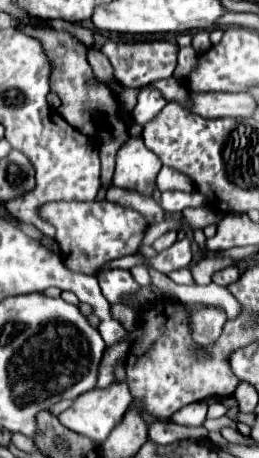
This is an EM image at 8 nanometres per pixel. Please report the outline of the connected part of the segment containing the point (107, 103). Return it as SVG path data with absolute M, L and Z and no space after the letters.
M26 24L24 32L38 38L48 54L48 58L52 60L52 76L50 76L50 86L54 92L58 92L58 96L62 98L62 106L58 108L58 112L62 114L62 118L78 128L82 134L86 134L88 138L94 138L100 146L100 160L102 160L102 186L110 186L112 182L112 172L114 172L114 156L118 152L118 148L126 142L128 138L128 130L124 120L120 120L118 116L118 100L114 98L114 94L108 88L86 88L86 82L94 78L92 68L86 60L86 46L82 42L78 42L74 36L70 36L68 32L56 32L50 30L46 26L38 26L38 24Z

